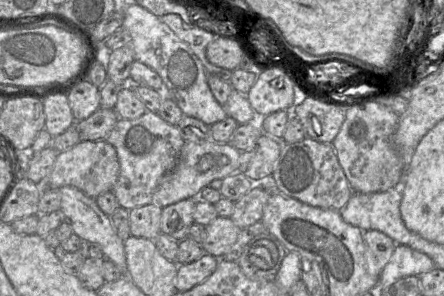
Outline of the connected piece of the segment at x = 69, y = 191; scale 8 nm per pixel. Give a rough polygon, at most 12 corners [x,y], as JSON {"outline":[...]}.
{"outline":[[63,186],[60,213],[126,276],[124,240],[95,198]]}

